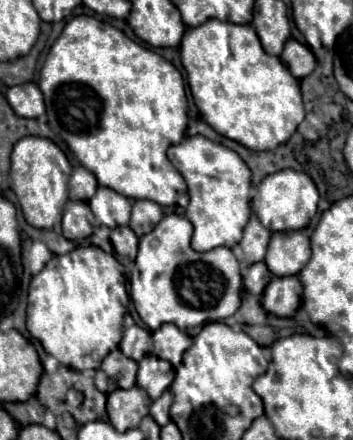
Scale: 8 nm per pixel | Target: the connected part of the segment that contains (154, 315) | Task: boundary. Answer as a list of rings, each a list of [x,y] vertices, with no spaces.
[[[168,214],[152,232],[140,238],[136,256],[140,286],[130,292],[130,298],[150,330],[158,330],[166,322],[188,330],[206,322],[224,320],[240,308],[242,276],[232,250],[214,248],[210,252],[196,252],[190,246],[192,230],[186,216]]]

